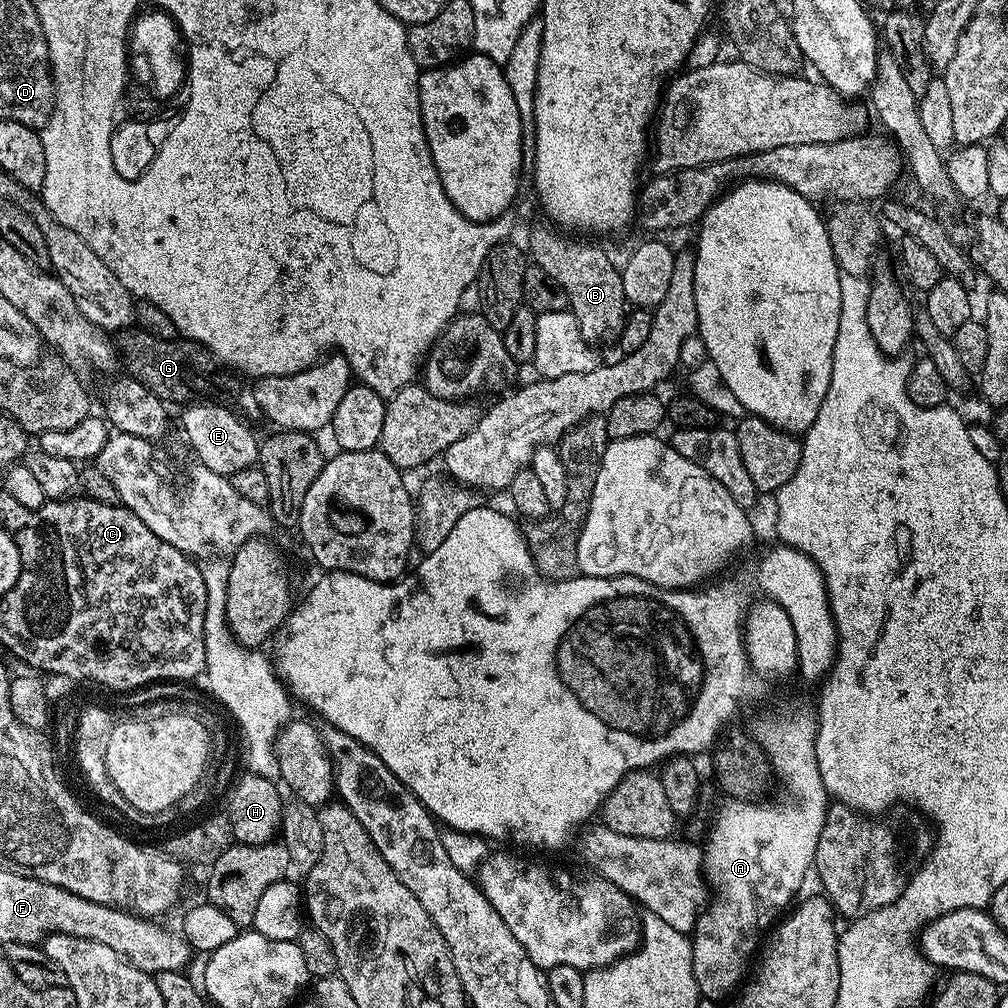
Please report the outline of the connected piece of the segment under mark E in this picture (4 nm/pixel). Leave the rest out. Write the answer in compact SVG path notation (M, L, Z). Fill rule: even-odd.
M192 402L181 414L184 436L196 451L195 459L205 464L214 474L231 477L238 470L253 467L258 460L258 436L255 436L234 413L220 402Z

